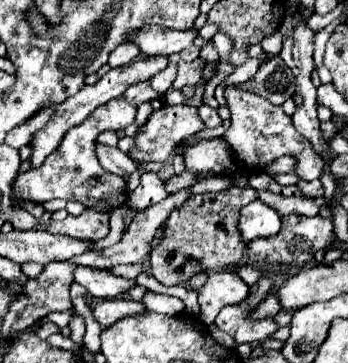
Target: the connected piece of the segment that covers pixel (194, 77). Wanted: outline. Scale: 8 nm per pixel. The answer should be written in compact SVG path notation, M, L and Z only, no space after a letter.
M197 58L193 62L179 62L179 72L177 72L177 78L173 82L173 88L199 84L203 68L205 68L205 62L201 58Z

